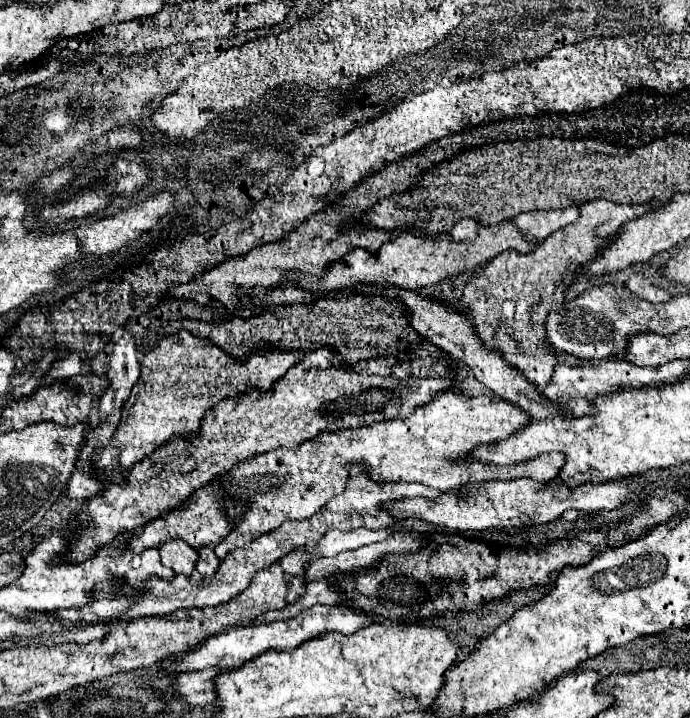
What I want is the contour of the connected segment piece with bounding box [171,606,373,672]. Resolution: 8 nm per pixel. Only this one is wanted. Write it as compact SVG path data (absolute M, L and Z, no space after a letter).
M313 606L309 610L303 610L295 618L287 620L275 620L267 624L255 624L255 626L233 626L227 632L221 632L217 638L209 638L201 644L199 650L187 654L181 662L171 662L175 672L193 672L193 670L205 670L205 668L239 668L247 660L253 660L261 656L267 650L277 650L277 652L291 652L299 648L303 642L319 638L329 632L339 632L339 634L353 634L359 628L373 624L373 620L367 620L363 612L351 612L351 608L343 606Z

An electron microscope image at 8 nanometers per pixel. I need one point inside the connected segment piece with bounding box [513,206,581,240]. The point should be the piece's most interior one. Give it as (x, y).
(537, 225)

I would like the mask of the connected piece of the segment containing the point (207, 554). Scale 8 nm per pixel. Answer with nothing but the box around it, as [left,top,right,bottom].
[195,546,221,576]

